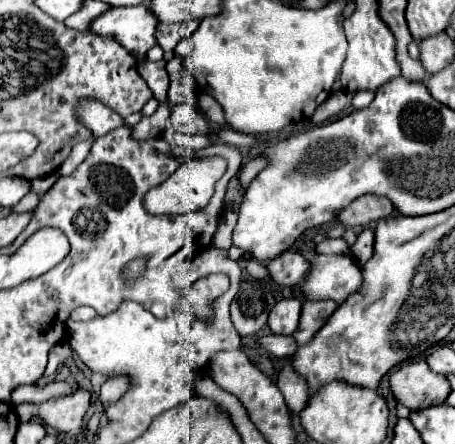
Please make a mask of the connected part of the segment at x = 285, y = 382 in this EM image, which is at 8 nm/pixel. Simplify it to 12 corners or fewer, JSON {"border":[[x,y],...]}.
{"border":[[288,361],[276,385],[286,405],[300,413],[308,399],[308,383]]}

